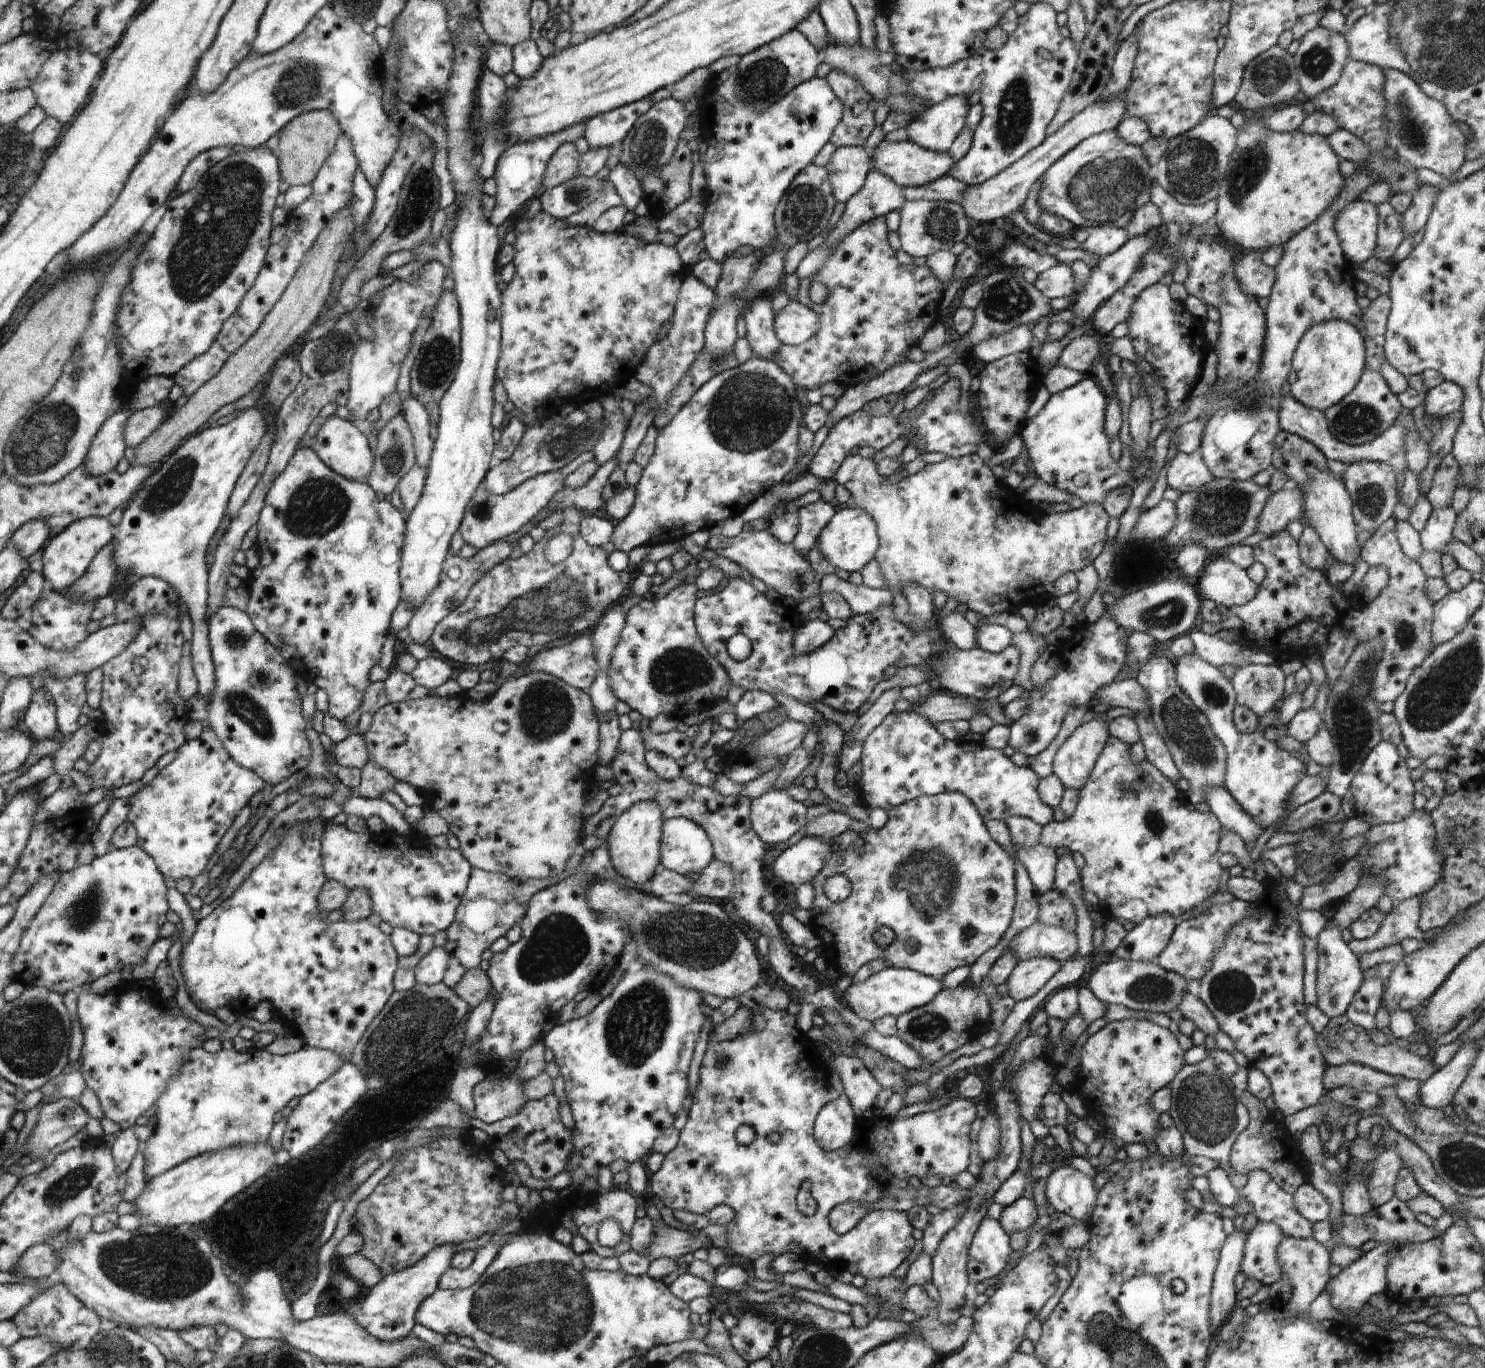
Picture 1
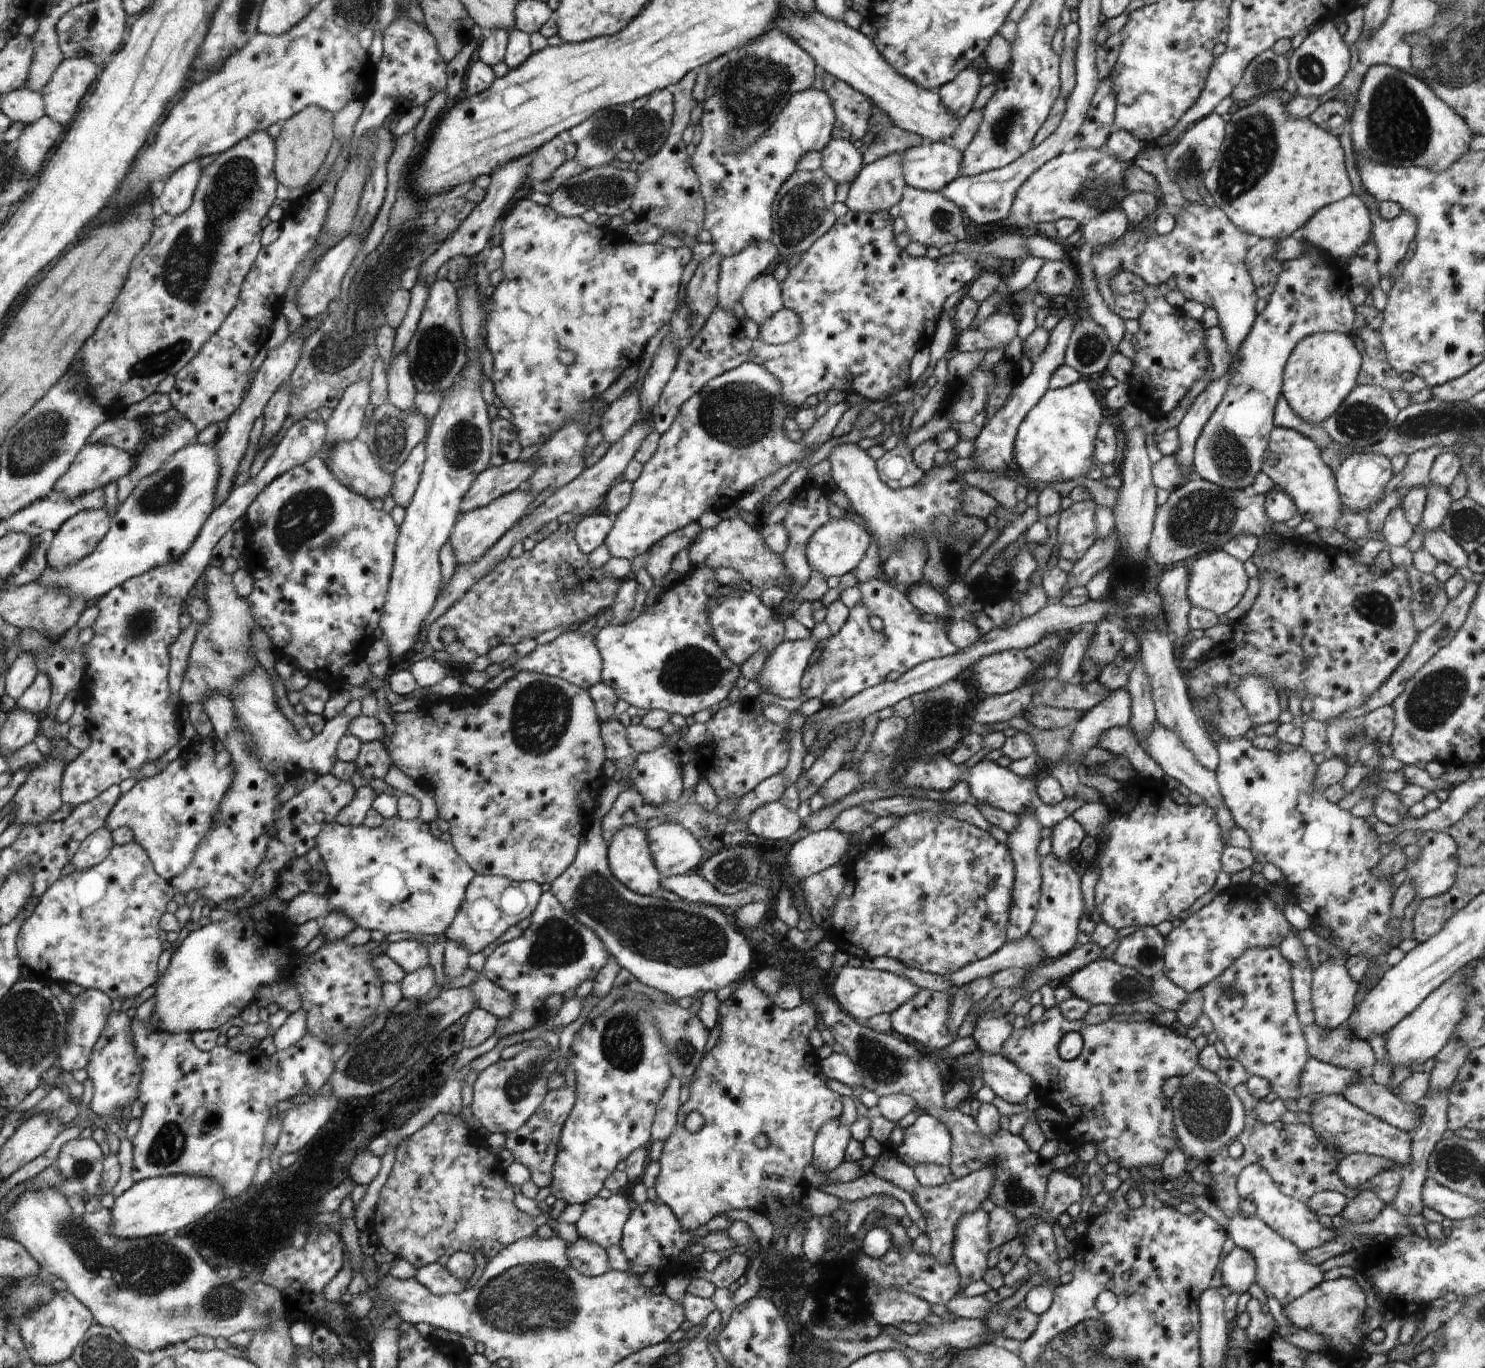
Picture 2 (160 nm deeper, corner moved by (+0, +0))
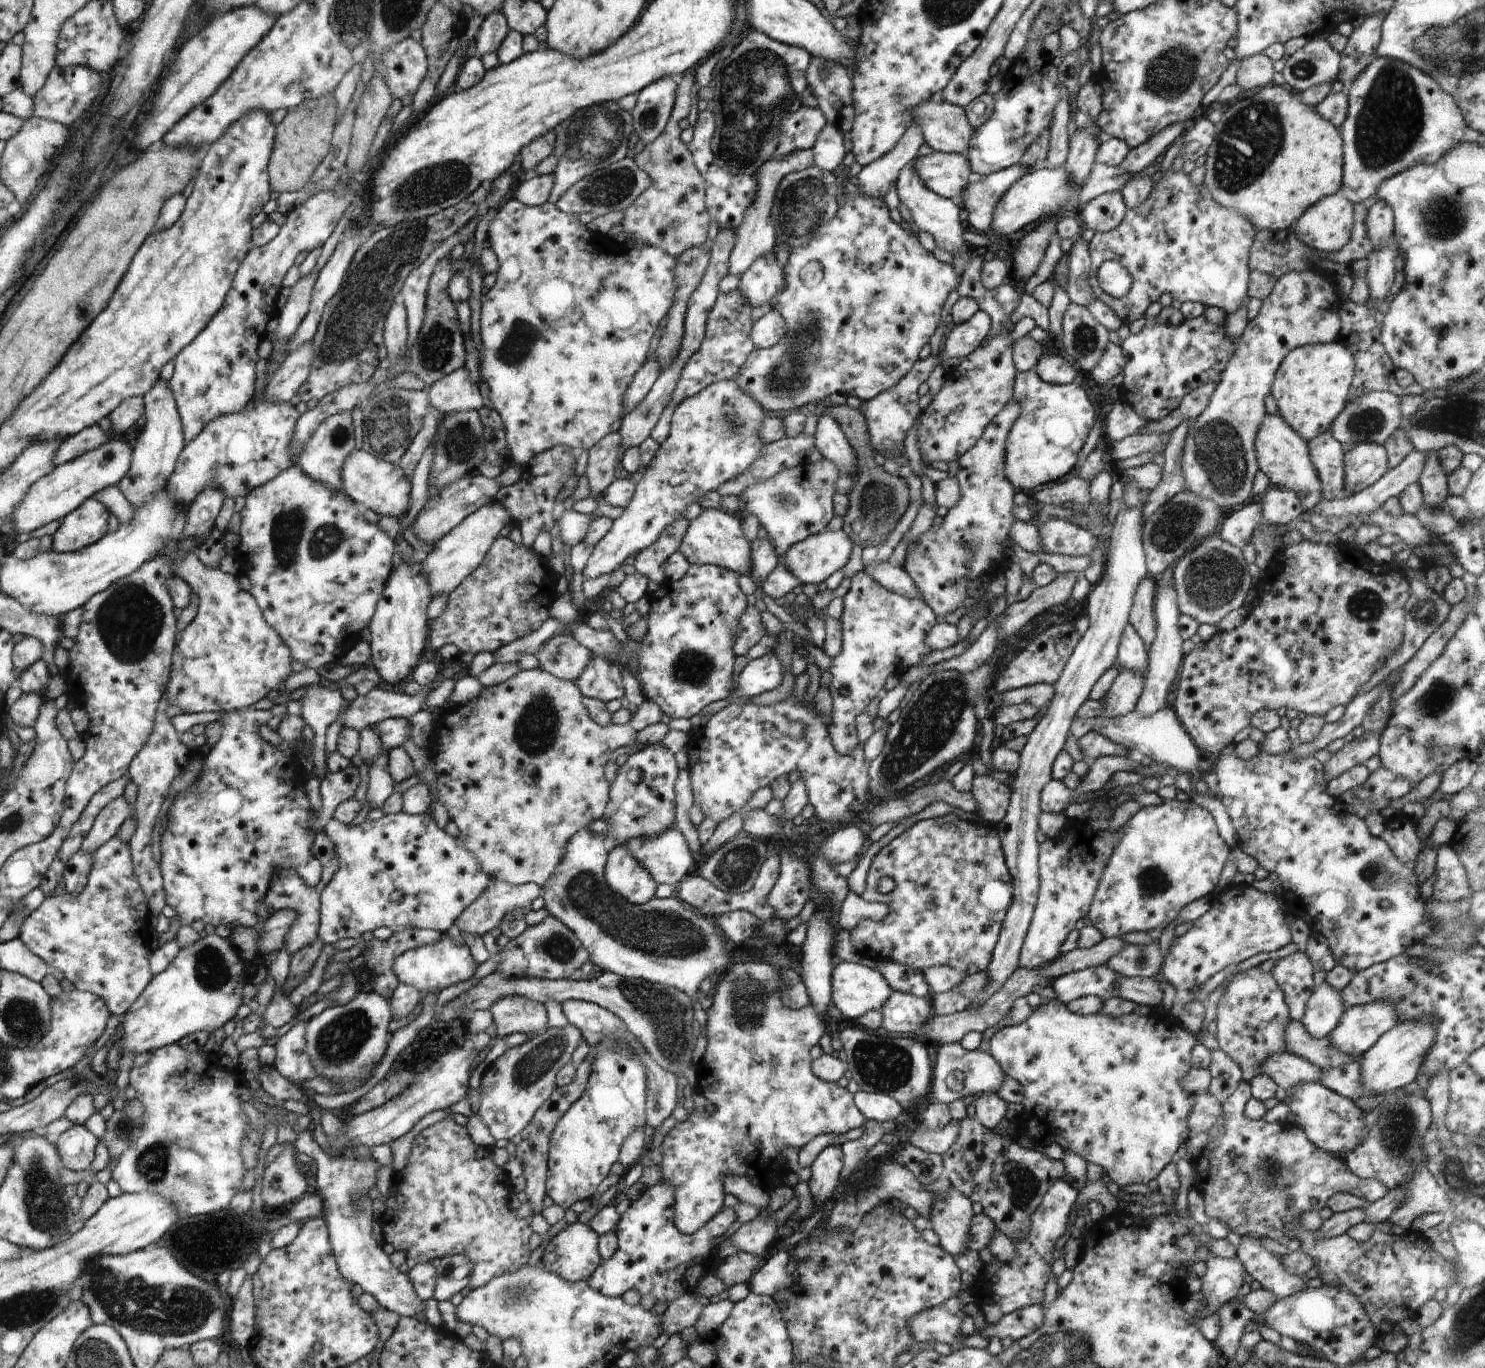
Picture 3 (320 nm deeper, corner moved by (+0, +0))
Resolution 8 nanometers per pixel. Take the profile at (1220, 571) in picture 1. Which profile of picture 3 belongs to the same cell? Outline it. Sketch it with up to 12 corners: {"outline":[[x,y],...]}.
{"outline":[[1219,534],[1173,572],[1181,615],[1214,624],[1254,586],[1242,551]]}

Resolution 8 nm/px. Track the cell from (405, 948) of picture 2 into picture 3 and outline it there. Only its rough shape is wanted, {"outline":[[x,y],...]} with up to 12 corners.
{"outline":[[448,933],[393,963],[422,1000],[474,976],[468,945]]}

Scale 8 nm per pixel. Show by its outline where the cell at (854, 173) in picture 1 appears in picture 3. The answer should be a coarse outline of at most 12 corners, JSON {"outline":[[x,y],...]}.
{"outline":[[825,124],[816,137],[815,165],[833,172],[848,162],[843,136]]}

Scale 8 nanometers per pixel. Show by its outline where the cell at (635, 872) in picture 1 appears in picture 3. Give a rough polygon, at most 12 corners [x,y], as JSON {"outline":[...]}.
{"outline":[[626,845],[614,847],[607,885],[635,905],[647,903],[655,879]]}

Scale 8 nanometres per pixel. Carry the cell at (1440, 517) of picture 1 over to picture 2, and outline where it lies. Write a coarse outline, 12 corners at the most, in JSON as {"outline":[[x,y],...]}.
{"outline":[[1430,485],[1420,524],[1404,546],[1421,548],[1426,531],[1440,529],[1453,503],[1444,487]]}

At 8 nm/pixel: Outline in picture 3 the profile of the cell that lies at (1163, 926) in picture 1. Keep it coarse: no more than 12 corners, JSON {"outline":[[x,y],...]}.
{"outline":[[1127,944],[1106,965],[1118,976],[1154,977],[1159,944]]}

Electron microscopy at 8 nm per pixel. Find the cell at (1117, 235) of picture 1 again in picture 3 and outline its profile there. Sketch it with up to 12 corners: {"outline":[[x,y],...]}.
{"outline":[[1120,191],[1080,208],[1082,229],[1108,232],[1127,211]]}

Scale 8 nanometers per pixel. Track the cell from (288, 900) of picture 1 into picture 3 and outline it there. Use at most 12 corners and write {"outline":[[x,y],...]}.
{"outline":[[214,933],[180,949],[124,1014],[111,1045],[162,1049],[212,1034],[250,968]]}

